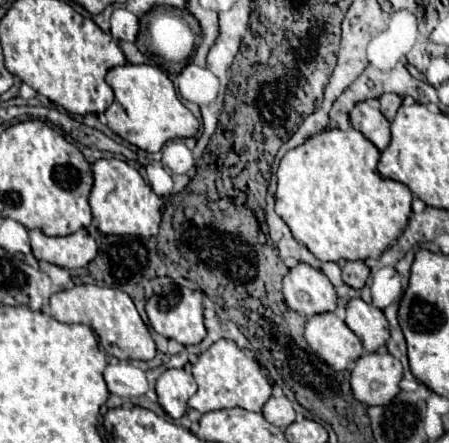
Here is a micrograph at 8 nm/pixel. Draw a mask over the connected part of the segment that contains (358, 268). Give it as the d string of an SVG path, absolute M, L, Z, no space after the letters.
M347 260L347 262L343 264L343 282L349 284L351 288L361 290L361 288L365 286L367 276L369 276L369 268L367 268L361 260L357 260L357 262Z

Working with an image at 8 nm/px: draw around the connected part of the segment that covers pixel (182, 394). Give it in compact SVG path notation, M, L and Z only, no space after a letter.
M191 368L168 369L157 380L159 406L171 416L181 418L187 412L187 400L197 392L197 384L191 376Z

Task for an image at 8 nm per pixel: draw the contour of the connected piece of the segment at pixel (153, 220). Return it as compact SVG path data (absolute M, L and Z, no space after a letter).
M103 158L93 164L93 188L89 194L89 204L93 218L103 234L117 236L155 236L161 222L163 200L151 190L151 186L141 178L141 174L123 160Z

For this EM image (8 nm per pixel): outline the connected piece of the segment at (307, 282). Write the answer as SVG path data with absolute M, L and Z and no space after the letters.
M303 262L283 278L283 296L291 310L305 316L333 312L337 306L337 294L327 276Z

